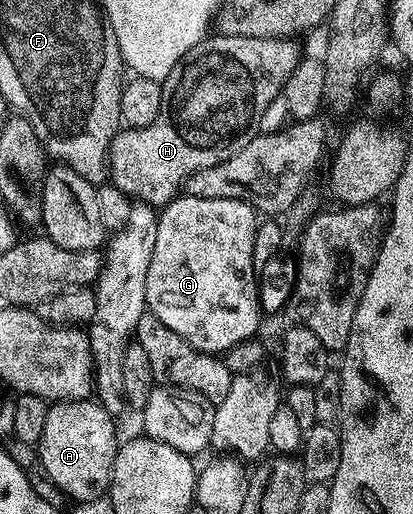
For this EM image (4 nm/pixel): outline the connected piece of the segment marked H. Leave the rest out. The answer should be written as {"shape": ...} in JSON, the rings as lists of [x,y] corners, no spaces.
{"shape":[[[228,34],[212,36],[196,44],[174,68],[173,75],[164,81],[166,98],[165,105],[159,110],[159,118],[151,122],[151,126],[118,131],[109,147],[112,187],[142,205],[157,210],[164,208],[184,189],[185,181],[193,174],[207,170],[207,166],[219,166],[219,162],[227,162],[227,158],[239,154],[247,142],[258,136],[265,111],[272,106],[276,96],[278,99],[282,95],[287,78],[299,59],[292,39],[260,40]]]}

